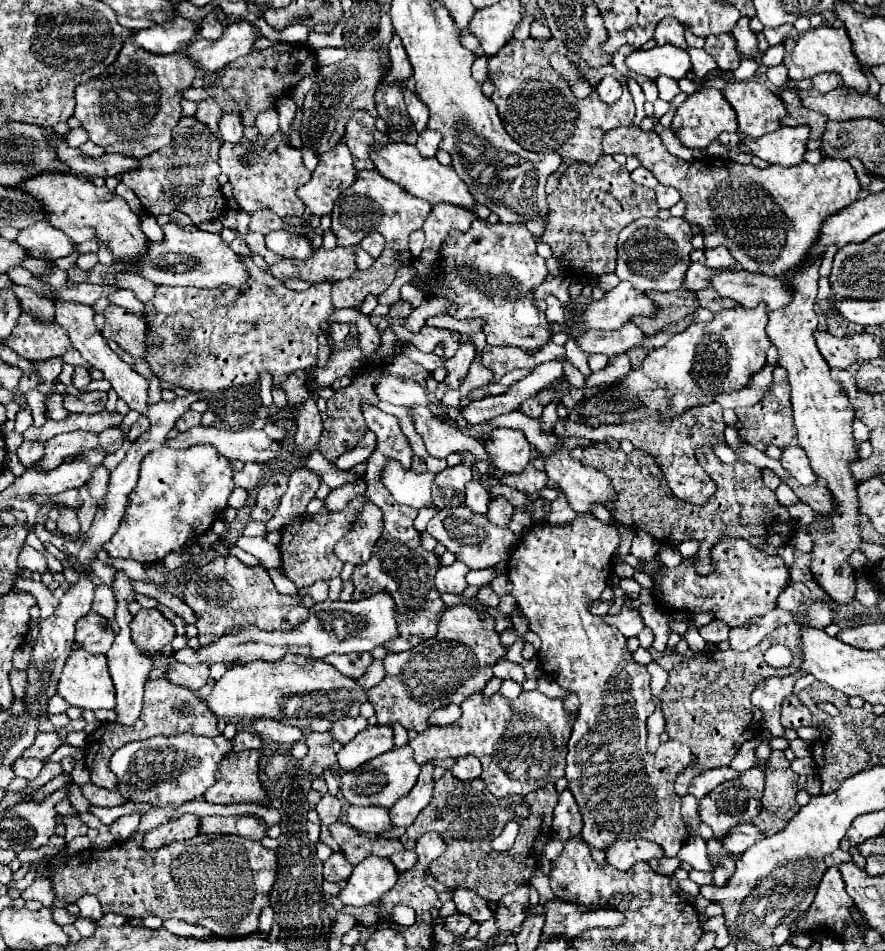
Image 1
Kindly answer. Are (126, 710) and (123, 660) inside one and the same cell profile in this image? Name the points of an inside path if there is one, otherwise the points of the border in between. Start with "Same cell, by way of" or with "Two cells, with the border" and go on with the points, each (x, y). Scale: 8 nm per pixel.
Same cell, by way of (122, 701)

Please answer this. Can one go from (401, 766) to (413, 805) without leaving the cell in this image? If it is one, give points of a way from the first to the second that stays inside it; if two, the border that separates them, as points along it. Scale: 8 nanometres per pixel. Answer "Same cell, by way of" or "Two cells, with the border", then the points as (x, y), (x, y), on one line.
Two cells, with the border (389, 810), (393, 808), (393, 805), (397, 804), (398, 800), (401, 800), (401, 797), (411, 792), (415, 783), (417, 783), (421, 766)

